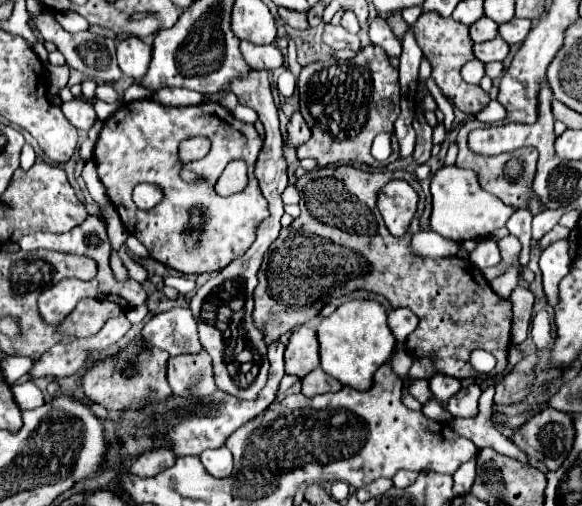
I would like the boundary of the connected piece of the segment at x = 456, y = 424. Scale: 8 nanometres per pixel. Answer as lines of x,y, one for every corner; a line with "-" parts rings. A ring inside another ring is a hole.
487,388
483,392
483,396
479,400
479,416
477,418
453,418
449,422
449,428
459,436
469,438
479,448
493,448
499,454
505,454
523,464
529,464
529,458
517,446
513,446
513,442
509,442
509,438
505,438
501,434
501,430
491,422
493,394
495,394
495,388

